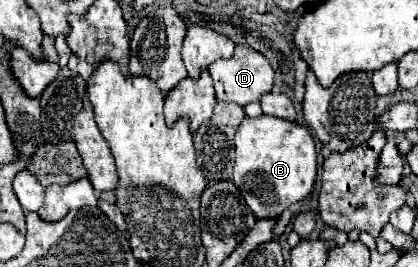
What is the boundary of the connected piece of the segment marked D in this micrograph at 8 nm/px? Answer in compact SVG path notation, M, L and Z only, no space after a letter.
M237 45L233 57L215 61L207 69L211 73L211 79L215 85L215 95L219 101L227 101L227 103L233 101L233 103L239 103L245 107L251 101L259 101L261 93L267 93L273 87L273 69L271 69L269 61L259 51L255 51L247 45Z

